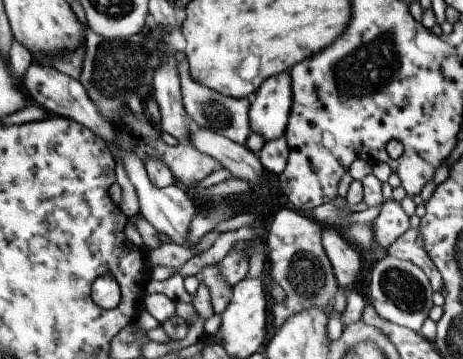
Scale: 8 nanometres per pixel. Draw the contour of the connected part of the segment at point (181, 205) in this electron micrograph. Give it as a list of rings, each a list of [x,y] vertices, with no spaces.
[[[120,147],[120,154],[123,158],[131,181],[135,184],[140,199],[140,213],[155,227],[161,234],[167,234],[175,244],[193,248],[190,240],[190,227],[198,212],[200,205],[189,197],[179,185],[170,185],[166,188],[158,188],[150,182],[148,171],[144,161],[135,152],[126,152]]]

